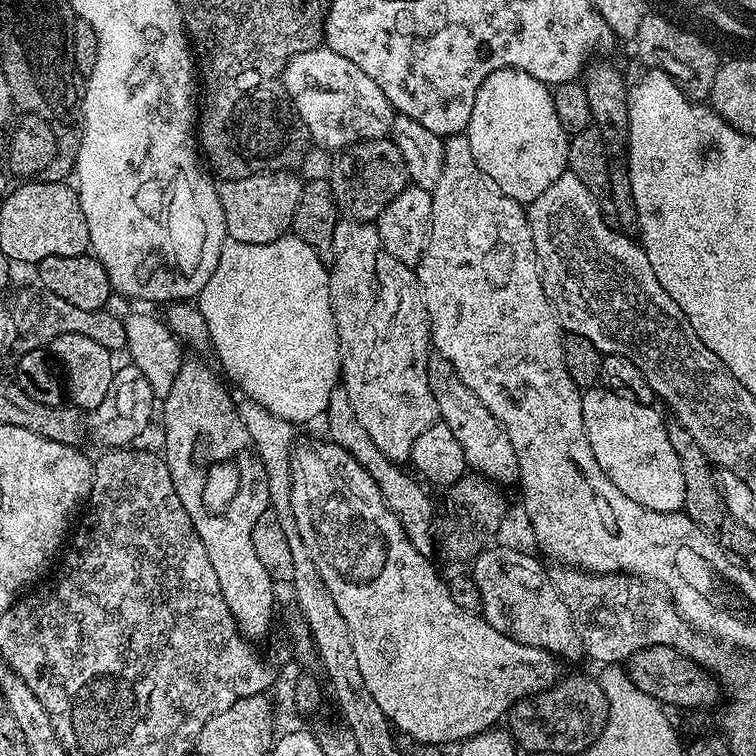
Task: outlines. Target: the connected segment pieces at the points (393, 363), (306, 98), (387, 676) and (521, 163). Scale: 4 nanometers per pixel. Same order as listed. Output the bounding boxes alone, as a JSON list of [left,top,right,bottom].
[[328,218,438,461],[282,46,394,150],[290,442,561,746],[466,68,569,206]]

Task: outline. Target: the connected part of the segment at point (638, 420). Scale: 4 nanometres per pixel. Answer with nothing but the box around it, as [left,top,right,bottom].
[581,386,686,512]

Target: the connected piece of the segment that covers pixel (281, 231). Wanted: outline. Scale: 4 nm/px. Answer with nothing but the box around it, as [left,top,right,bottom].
[218,171,304,244]

